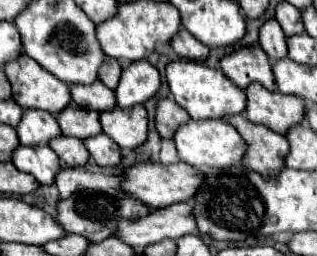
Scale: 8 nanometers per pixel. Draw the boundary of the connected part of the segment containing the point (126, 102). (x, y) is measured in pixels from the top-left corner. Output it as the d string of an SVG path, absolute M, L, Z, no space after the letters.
M135 61L121 73L119 87L115 89L117 105L123 109L131 109L139 103L143 105L147 99L157 95L159 87L159 71L149 61Z

